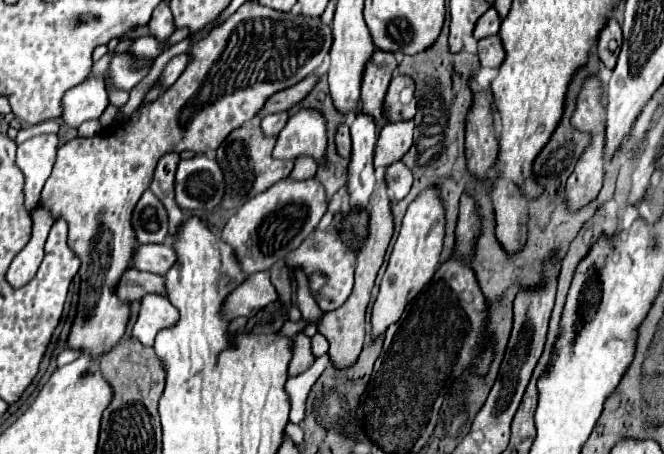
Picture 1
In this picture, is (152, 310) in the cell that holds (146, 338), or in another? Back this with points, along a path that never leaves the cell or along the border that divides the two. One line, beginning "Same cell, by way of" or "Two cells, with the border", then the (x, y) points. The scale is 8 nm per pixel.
Same cell, by way of (145, 324)

